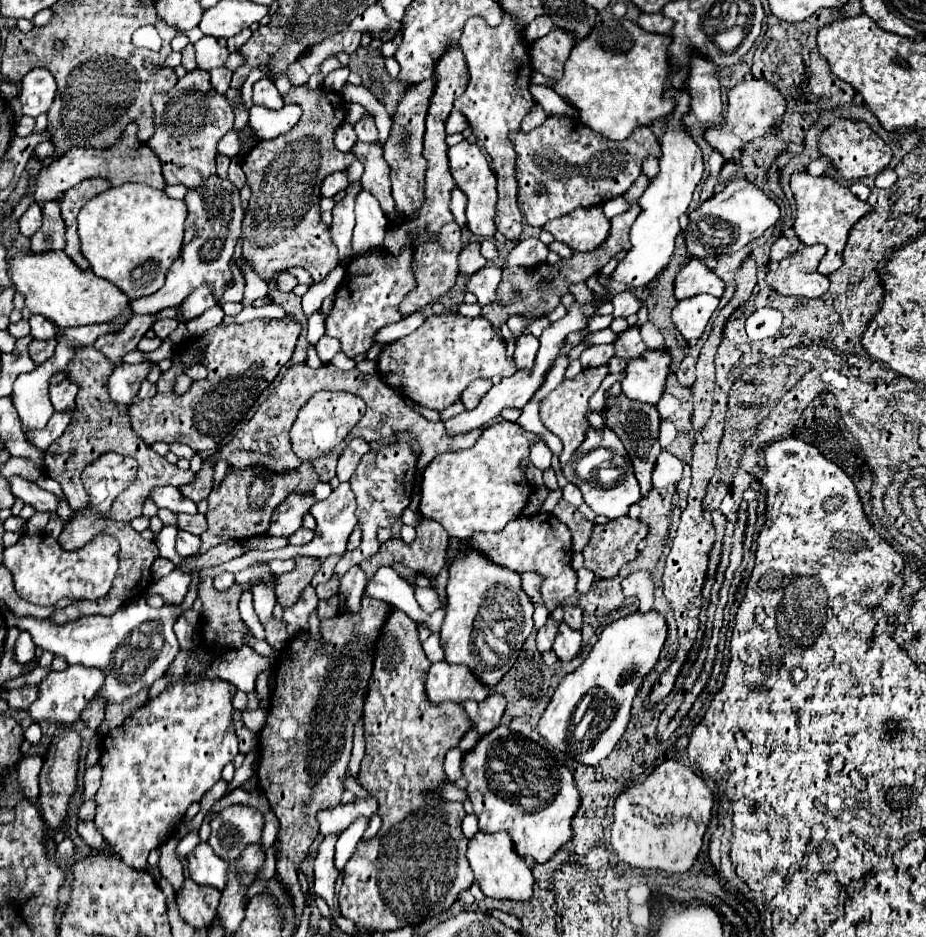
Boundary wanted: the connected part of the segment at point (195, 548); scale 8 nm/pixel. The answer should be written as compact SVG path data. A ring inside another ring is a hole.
M179 531L179 537L177 537L177 553L181 557L197 555L199 553L199 547L201 547L201 539L197 535L187 533L187 531Z

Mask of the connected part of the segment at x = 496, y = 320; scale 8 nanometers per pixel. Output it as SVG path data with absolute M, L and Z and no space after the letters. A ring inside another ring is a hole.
M641 173L637 177L637 181L633 183L633 187L623 195L623 199L629 201L629 209L621 215L615 215L611 219L611 231L609 231L609 237L605 239L603 245L599 245L597 249L593 251L587 251L587 253L573 253L573 257L569 259L561 259L559 263L551 265L551 263L541 263L537 267L531 267L531 269L525 269L525 267L511 267L511 269L505 269L503 271L503 279L495 291L497 295L497 301L493 303L487 303L481 307L481 315L493 325L495 333L499 335L501 333L501 327L507 323L507 319L511 315L519 315L523 317L525 321L535 321L539 317L545 317L549 311L553 311L559 303L561 303L561 297L569 293L569 287L575 285L575 283L585 283L591 275L597 275L619 251L629 251L629 227L633 225L633 221L637 219L637 213L639 213L639 205L637 205L637 199L641 197L641 193L647 189L649 185L649 179L645 173ZM519 289L523 299L513 299L513 291Z

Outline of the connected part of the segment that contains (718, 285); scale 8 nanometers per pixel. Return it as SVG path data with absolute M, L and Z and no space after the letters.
M689 259L689 263L679 269L673 287L675 287L673 289L675 299L693 297L699 293L709 293L709 295L721 297L725 283L711 269L707 269L701 259Z

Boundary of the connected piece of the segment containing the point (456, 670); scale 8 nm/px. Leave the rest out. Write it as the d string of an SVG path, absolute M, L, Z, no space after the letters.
M445 661L431 663L425 691L431 703L463 703L467 699L481 701L489 695L489 689L481 685L465 665L449 665Z

